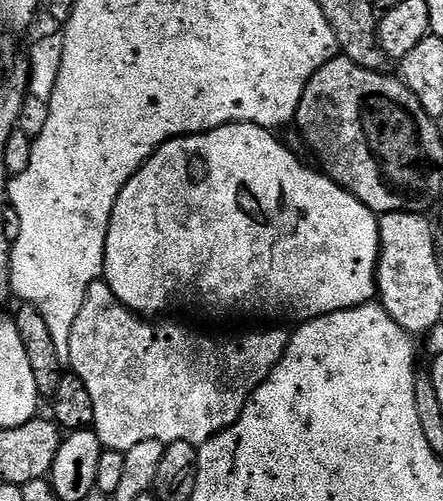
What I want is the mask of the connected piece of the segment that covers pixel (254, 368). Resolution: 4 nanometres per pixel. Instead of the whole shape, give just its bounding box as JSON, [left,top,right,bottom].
[67,279,289,454]

